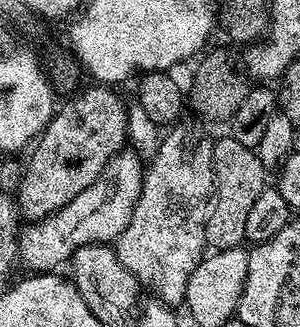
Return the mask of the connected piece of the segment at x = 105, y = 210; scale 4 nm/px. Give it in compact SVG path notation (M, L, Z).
M123 149L111 157L100 177L88 185L68 205L64 205L54 215L23 226L16 240L16 255L30 273L50 273L62 262L70 261L73 254L89 243L109 244L128 229L136 201L142 192L144 162L133 149Z

